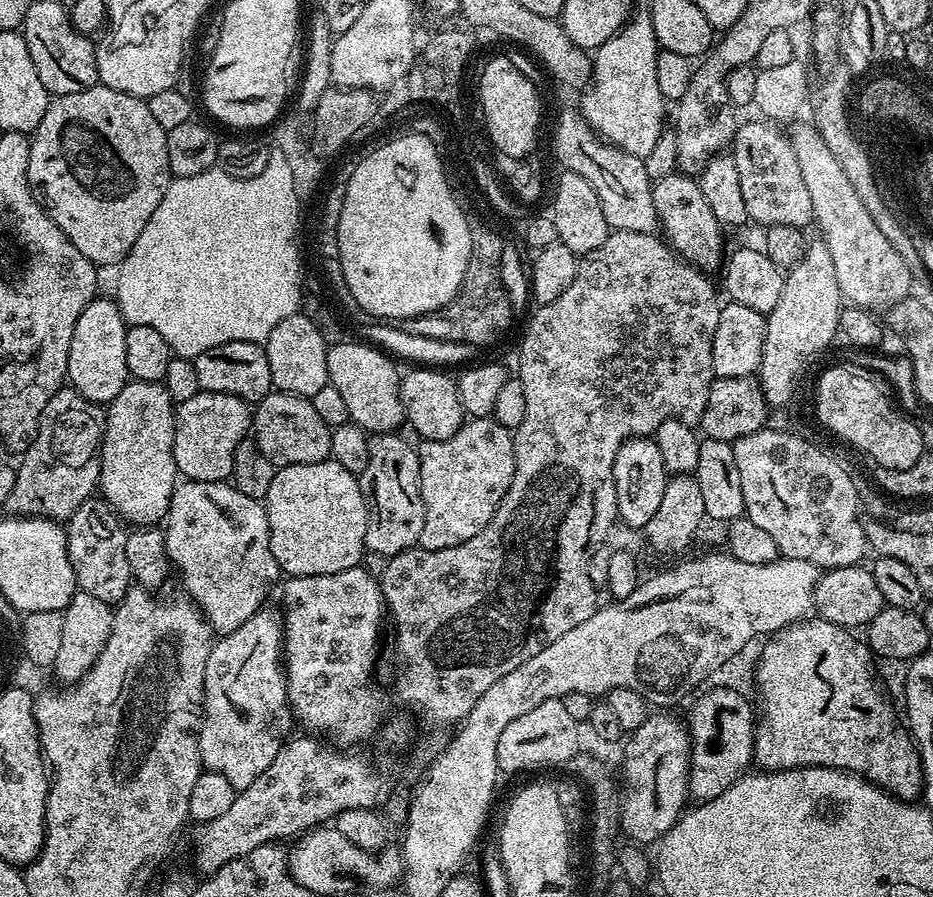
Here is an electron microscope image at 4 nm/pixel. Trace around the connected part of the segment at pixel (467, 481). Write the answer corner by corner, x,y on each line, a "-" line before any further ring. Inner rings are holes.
468,418
460,428
445,440
424,440
419,445
420,453
420,489
424,503
424,525
420,535
419,547
434,550
446,550
462,542
470,542
494,518
496,507
502,502
510,482
514,478
516,459
513,433
494,418

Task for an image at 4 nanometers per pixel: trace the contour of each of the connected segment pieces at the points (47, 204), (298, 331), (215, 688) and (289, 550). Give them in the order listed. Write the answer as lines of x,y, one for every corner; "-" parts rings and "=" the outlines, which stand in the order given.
102,83
78,94
55,97
46,114
42,114
42,122
38,122
30,136
28,184
48,217
93,264
119,265
134,242
138,242
138,234
142,234
142,226
150,222
150,214
158,210
162,194
166,194
174,179
166,154
167,137
141,97
122,94
=
304,315
282,318
282,322
278,322
274,330
270,330
266,351
273,389
311,398
314,394
318,394
318,390
322,390
322,386
329,383
326,370
329,345
319,333
317,321
311,315
310,317
=
261,610
256,612
246,622
242,622
242,626
238,626
233,632
223,633
223,635
213,643
210,654
206,658
204,710
199,735
200,763
207,771
226,774
226,778
230,778
230,784
238,790
250,786
250,782
254,782
254,778
258,778
258,774
262,774
266,770
266,766
270,766
270,762
274,762
274,758
282,751
283,744
280,743
284,740
284,731
286,731
291,724
294,724
292,705
288,702
288,677
282,663
282,628
278,623
277,613
275,616
274,613
268,611
269,610
=
334,459
277,468
274,482
270,482
266,507
272,553
281,573
289,577
338,574
342,570
357,567
363,561
360,559
366,556
364,539
368,511
364,501
364,491
360,488
359,479
350,474
350,470
338,466
338,462

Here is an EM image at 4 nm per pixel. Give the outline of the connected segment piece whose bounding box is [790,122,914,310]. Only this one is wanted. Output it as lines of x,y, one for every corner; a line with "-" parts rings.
796,122
791,125
790,139
794,146
794,155
798,157
798,166
802,169
806,190
810,190
810,202
815,223
817,225
820,223
820,228
824,231
822,242
830,250
830,258
834,258
834,270
838,274
841,297
856,307
867,310
875,310
874,308
880,308
883,304
895,306
901,300
909,299
911,292
908,291
912,288
914,277
908,268
907,260
902,258
902,254
890,243
886,234
882,234
878,222
874,222
872,209
865,206
862,198
858,198
850,178
846,178
838,158
834,158
834,154
830,154
830,146
826,146
826,142
811,123
804,123
808,122

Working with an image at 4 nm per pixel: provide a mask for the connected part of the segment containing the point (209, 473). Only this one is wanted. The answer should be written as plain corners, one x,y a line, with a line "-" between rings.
198,391
192,398
178,405
174,412
174,462
176,471
184,480
198,482
224,482
231,477
234,450
238,442
250,432
250,404
234,398
234,394

